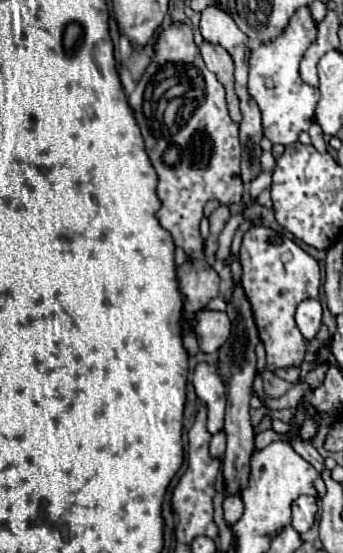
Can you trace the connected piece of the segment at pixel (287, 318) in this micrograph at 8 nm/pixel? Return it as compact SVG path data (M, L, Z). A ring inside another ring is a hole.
M257 224L243 236L241 266L241 284L253 306L259 338L267 350L267 368L275 372L279 368L301 366L307 342L295 324L295 306L305 298L317 298L321 286L317 260L303 252L293 240L283 240L275 230Z

